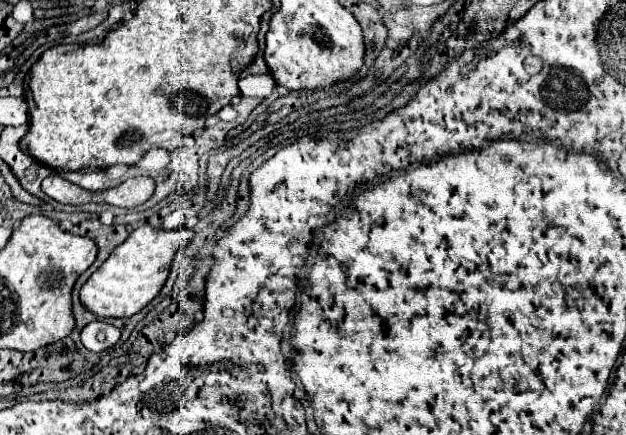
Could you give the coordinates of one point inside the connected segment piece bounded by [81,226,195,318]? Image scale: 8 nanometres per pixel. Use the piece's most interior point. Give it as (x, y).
(133, 275)

